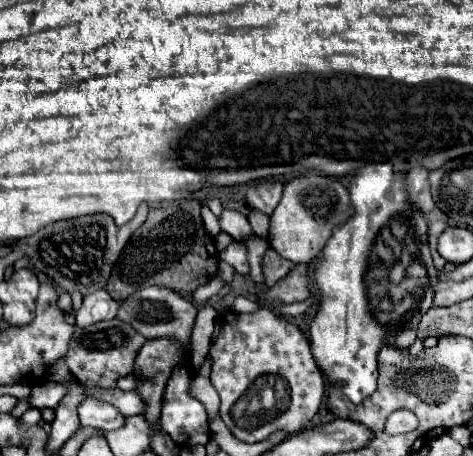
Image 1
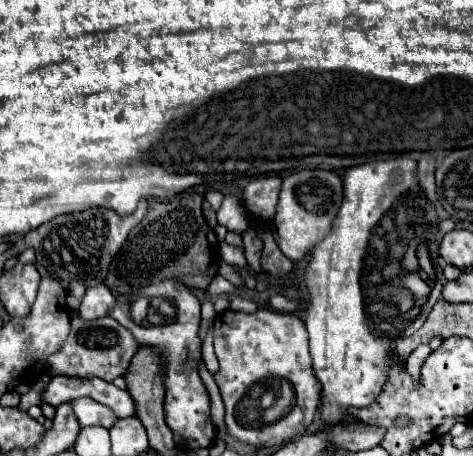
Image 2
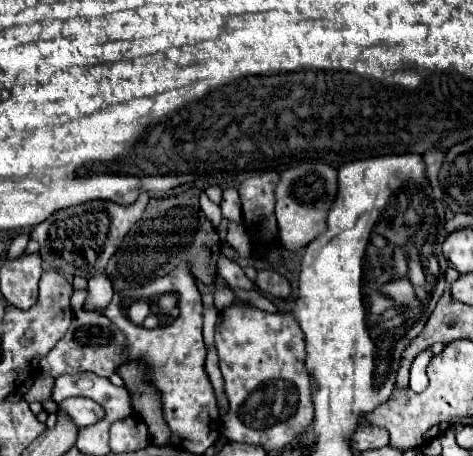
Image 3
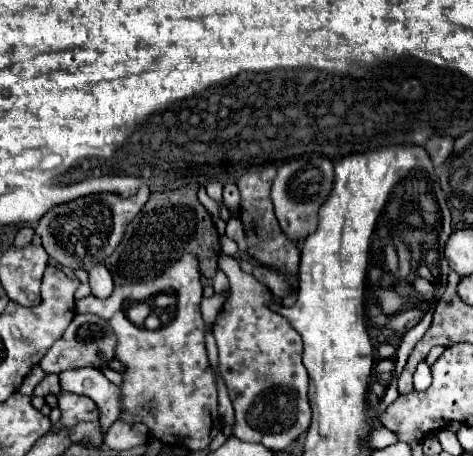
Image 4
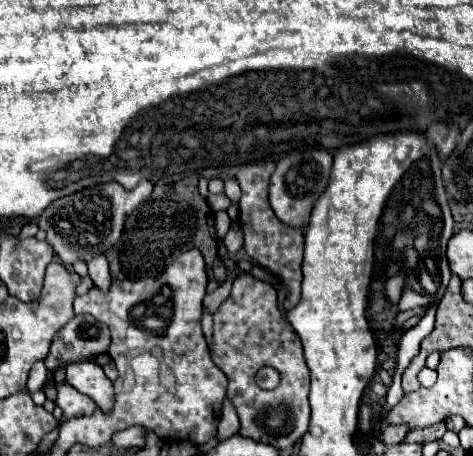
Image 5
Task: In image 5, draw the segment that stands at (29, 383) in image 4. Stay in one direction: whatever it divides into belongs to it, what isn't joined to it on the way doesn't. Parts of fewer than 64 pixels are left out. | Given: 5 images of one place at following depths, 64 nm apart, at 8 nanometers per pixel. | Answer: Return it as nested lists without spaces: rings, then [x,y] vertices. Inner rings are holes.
[[[40,360],[40,362],[36,362],[36,364],[32,366],[30,378],[28,378],[28,392],[30,392],[30,394],[36,392],[36,390],[40,390],[40,388],[44,386],[46,374],[48,374],[48,368],[44,366],[44,360]]]

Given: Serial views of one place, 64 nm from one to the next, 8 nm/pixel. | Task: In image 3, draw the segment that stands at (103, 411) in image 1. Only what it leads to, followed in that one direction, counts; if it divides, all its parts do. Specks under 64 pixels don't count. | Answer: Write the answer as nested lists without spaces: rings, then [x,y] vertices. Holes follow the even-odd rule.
[[[66,398],[60,402],[60,410],[70,416],[70,420],[78,426],[92,426],[104,418],[104,410],[90,398]]]

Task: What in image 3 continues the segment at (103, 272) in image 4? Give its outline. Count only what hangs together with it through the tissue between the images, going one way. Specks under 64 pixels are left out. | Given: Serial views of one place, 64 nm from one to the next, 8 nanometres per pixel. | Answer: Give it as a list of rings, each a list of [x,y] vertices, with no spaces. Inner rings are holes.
[[[98,274],[88,282],[88,298],[86,304],[88,306],[106,306],[112,300],[112,284],[108,280],[106,274]]]

